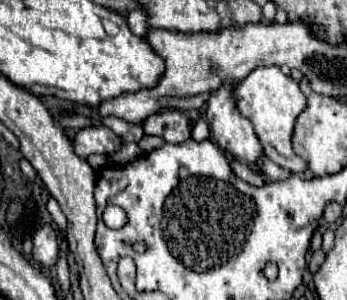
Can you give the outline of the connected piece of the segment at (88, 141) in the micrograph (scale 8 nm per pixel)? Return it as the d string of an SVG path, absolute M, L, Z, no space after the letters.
M90 126L84 128L76 134L76 138L72 140L74 150L80 158L88 158L90 154L114 154L122 148L122 138L116 136L110 128L106 126Z

